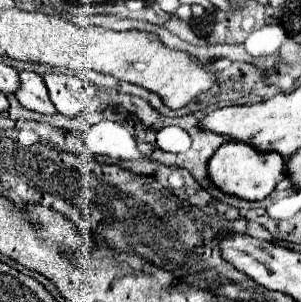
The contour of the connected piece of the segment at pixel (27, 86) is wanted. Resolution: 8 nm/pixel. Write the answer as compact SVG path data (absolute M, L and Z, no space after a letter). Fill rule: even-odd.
M20 71L20 91L16 93L16 99L30 111L44 113L44 115L54 115L56 109L48 97L46 83L40 75L30 73L30 71Z

